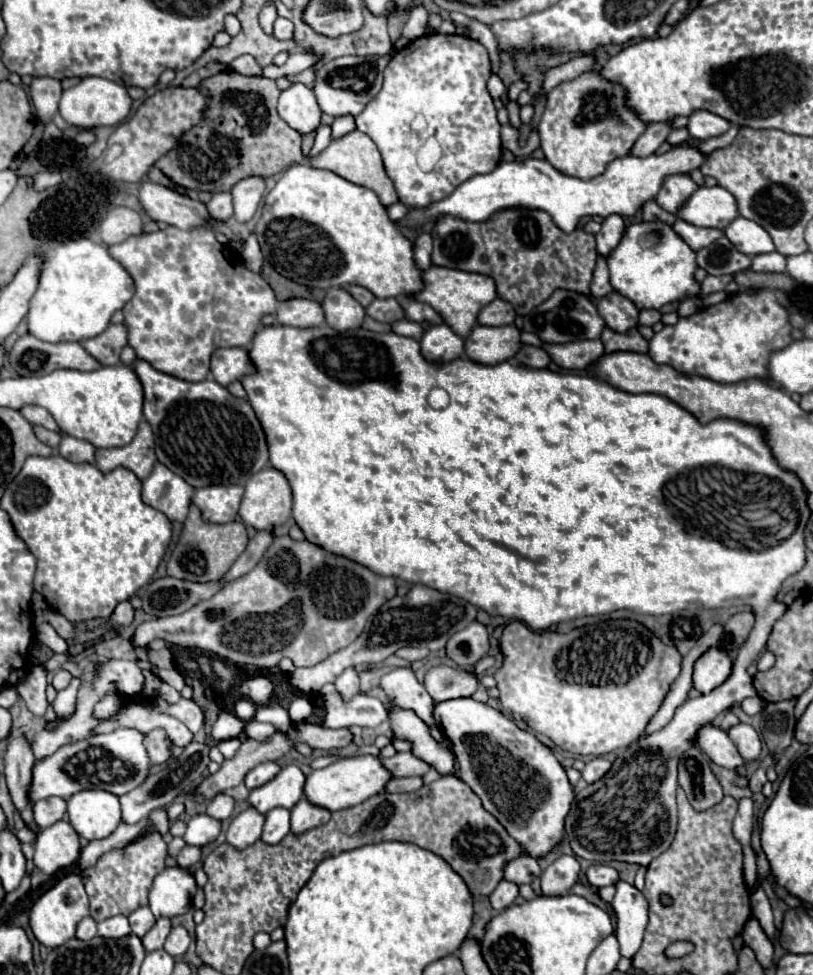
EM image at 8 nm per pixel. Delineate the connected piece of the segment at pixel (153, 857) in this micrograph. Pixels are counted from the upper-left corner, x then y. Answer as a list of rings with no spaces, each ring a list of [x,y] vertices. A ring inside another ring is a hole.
[[[154,831],[150,837],[142,841],[134,841],[122,849],[108,851],[98,859],[94,867],[82,871],[82,877],[86,881],[86,893],[90,897],[90,917],[94,917],[100,923],[114,915],[130,915],[138,907],[148,905],[148,891],[152,879],[166,867],[166,855],[168,845],[162,839],[162,835]],[[92,869],[98,871],[92,875]]]

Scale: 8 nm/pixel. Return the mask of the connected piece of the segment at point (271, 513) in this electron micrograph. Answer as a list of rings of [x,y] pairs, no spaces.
[[[268,467],[252,475],[240,505],[240,517],[256,531],[274,531],[292,513],[292,491],[286,477]]]

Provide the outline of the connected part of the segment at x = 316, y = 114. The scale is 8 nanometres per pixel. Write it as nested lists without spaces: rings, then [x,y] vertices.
[[[294,83],[290,89],[282,91],[278,113],[292,129],[300,131],[300,135],[308,135],[322,125],[322,111],[314,91],[302,83]]]

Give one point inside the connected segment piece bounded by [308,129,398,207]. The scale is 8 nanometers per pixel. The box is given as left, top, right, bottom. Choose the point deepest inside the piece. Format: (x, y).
(355, 157)

